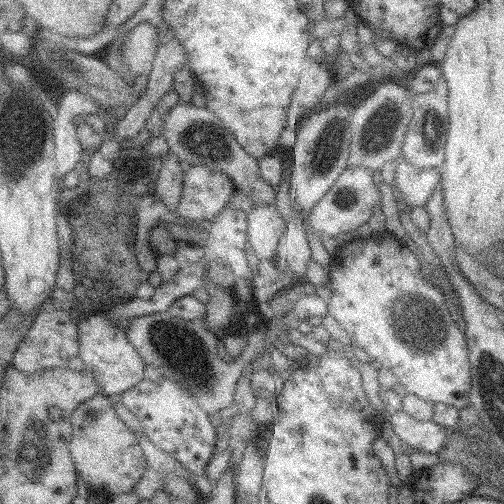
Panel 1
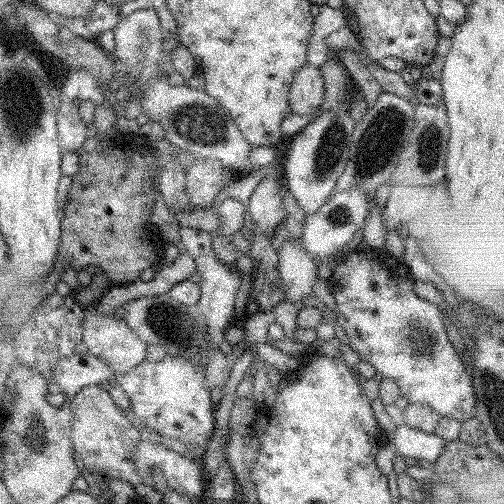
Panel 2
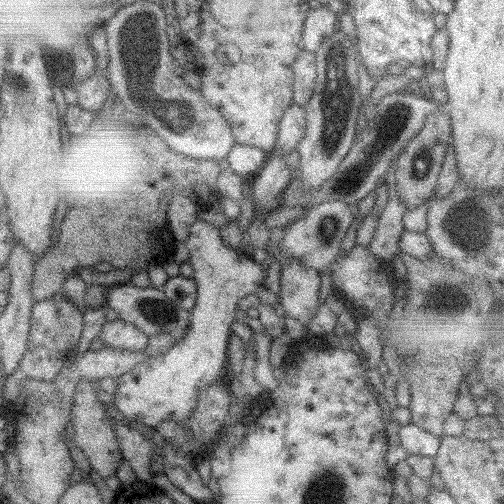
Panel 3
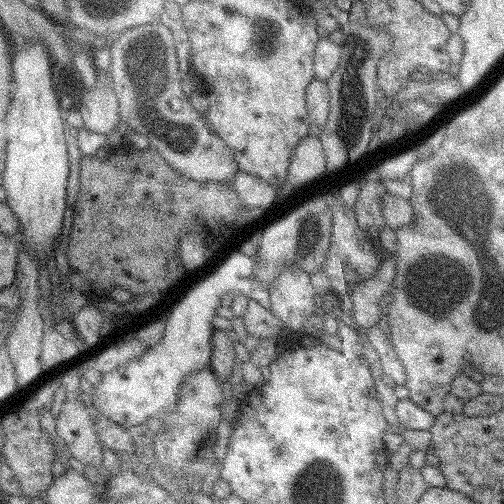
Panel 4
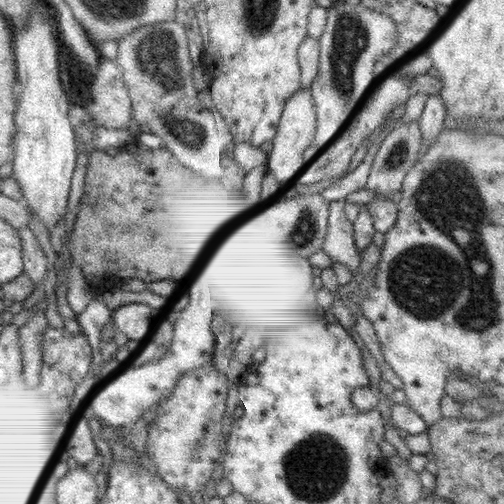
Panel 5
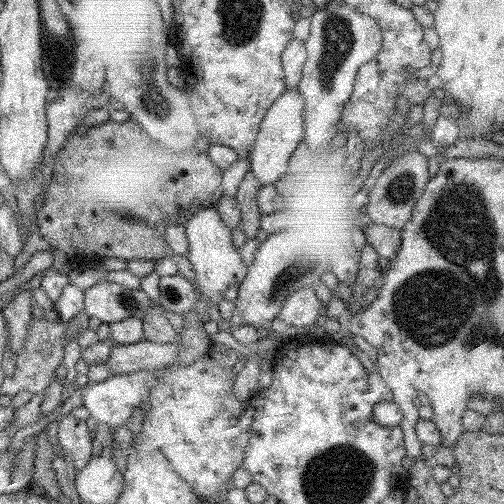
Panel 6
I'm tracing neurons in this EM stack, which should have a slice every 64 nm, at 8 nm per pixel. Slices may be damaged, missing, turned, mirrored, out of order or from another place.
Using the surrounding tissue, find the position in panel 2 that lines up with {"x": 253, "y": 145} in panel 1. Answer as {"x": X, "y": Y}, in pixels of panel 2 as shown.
{"x": 254, "y": 131}

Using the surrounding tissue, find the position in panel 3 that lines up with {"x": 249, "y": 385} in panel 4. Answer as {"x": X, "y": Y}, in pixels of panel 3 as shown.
{"x": 260, "y": 386}

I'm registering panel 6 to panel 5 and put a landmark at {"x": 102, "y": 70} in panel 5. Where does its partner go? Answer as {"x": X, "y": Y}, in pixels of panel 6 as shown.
{"x": 79, "y": 55}

